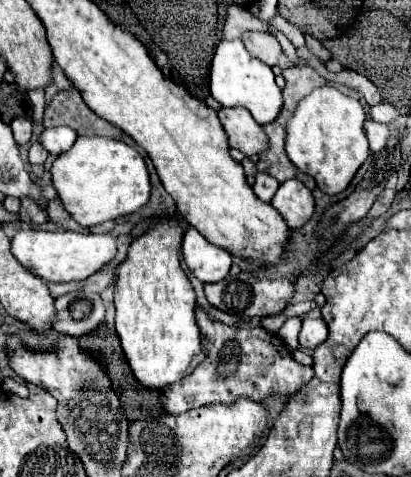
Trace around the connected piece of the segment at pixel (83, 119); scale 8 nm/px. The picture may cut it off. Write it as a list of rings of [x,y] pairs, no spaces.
[[[71,85],[65,91],[57,91],[51,103],[47,105],[43,127],[55,127],[55,125],[69,125],[77,131],[77,135],[103,135],[111,139],[123,137],[121,129],[97,117],[87,107],[75,85]]]

